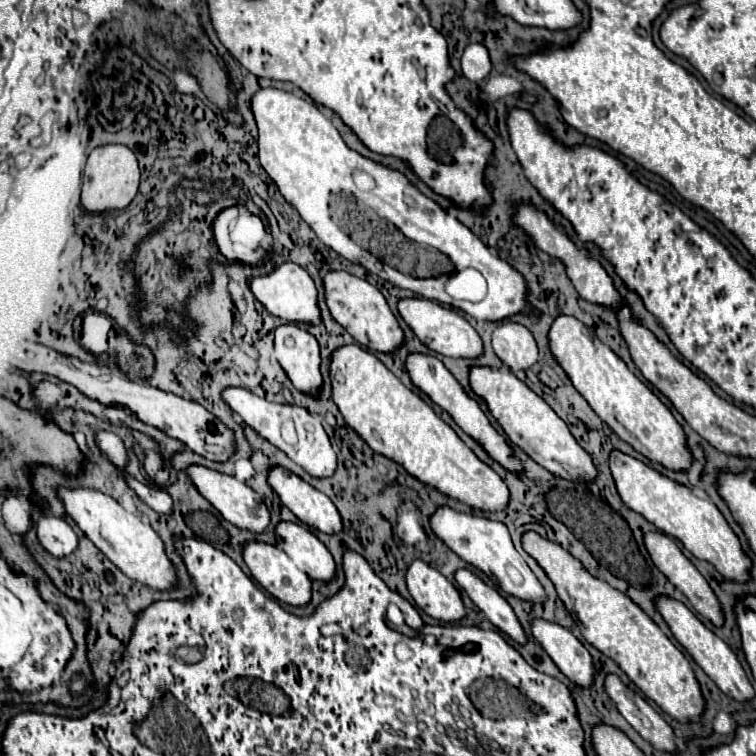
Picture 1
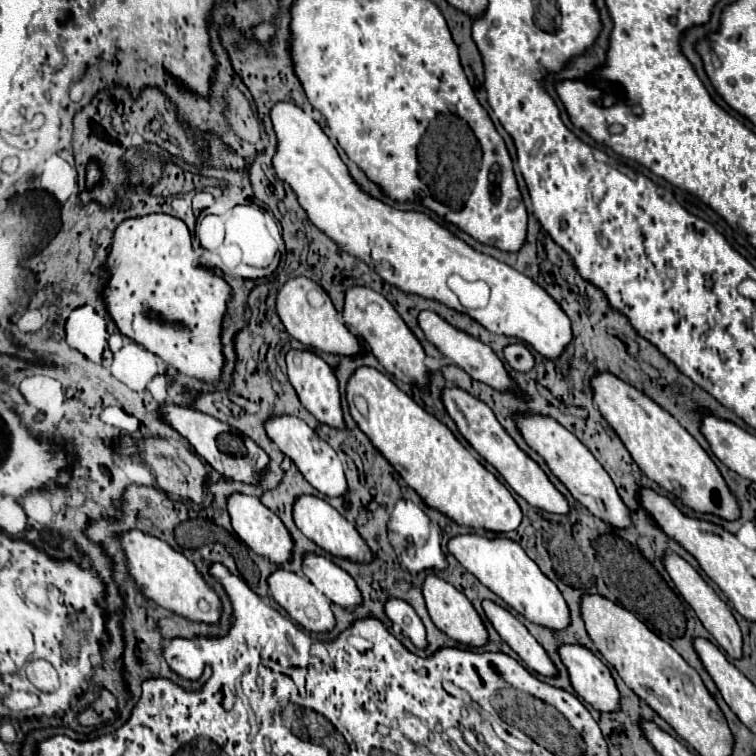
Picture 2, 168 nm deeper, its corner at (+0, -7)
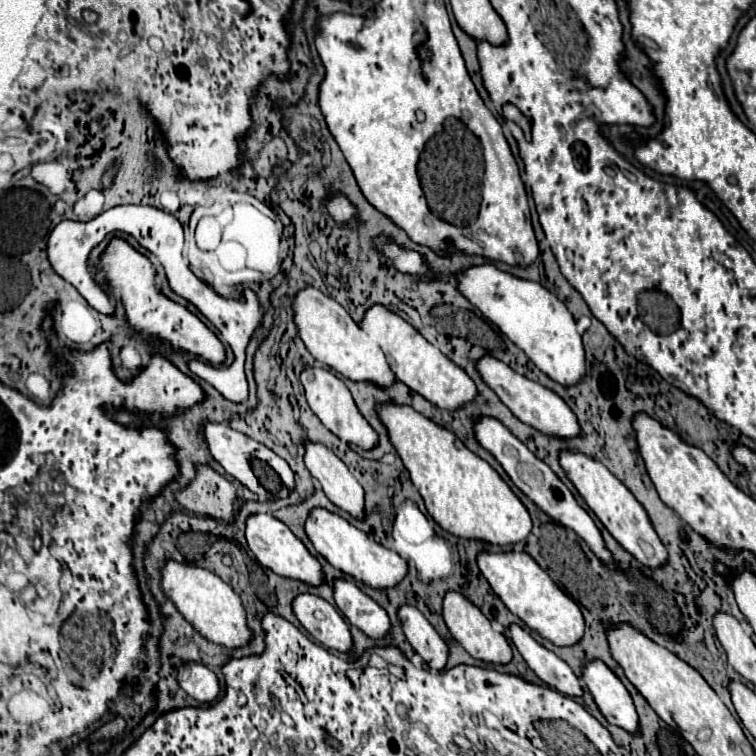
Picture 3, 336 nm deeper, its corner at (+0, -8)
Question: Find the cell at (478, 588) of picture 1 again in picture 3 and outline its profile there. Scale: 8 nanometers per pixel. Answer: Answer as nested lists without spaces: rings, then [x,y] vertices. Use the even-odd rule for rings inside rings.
[[[511,625],[511,639],[523,655],[523,659],[527,661],[527,665],[543,683],[567,697],[583,695],[583,687],[579,685],[579,679],[571,671],[571,667],[553,651],[539,645],[525,629],[521,629],[519,625]]]

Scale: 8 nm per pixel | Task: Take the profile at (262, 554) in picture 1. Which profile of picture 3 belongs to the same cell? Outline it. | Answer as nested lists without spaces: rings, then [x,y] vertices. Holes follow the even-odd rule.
[[[297,595],[293,601],[293,611],[301,625],[323,643],[327,649],[349,653],[353,647],[351,631],[341,613],[329,605],[325,599],[315,595]]]

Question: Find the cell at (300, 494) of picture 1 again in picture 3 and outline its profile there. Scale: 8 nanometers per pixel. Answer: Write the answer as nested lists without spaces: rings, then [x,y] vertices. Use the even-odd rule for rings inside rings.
[[[313,509],[307,523],[305,523],[305,531],[311,539],[311,543],[315,545],[315,549],[339,571],[343,571],[345,575],[365,583],[367,587],[373,589],[391,589],[395,585],[399,585],[407,573],[407,561],[401,559],[395,551],[385,549],[383,545],[375,543],[371,537],[367,537],[363,531],[359,531],[357,527],[353,527],[349,521],[345,521],[343,517],[327,511],[327,509]]]

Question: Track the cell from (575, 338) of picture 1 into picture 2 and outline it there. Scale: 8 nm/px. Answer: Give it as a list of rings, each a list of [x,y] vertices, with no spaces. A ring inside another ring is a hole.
[[[609,372],[593,374],[591,386],[593,402],[601,410],[601,416],[609,422],[609,426],[629,450],[631,458],[651,480],[675,494],[695,512],[711,512],[727,520],[735,520],[739,516],[737,500],[729,492],[713,460],[667,410],[663,410],[635,386],[629,386],[625,380]]]

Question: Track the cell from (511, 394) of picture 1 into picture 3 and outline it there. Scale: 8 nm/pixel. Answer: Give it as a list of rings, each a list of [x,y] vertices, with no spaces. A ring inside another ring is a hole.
[[[561,451],[561,467],[567,471],[567,477],[573,481],[589,509],[599,517],[599,521],[607,527],[607,531],[621,543],[625,551],[629,551],[641,565],[649,569],[663,567],[669,561],[665,545],[655,533],[645,507],[633,497],[633,493],[599,461],[571,451]]]

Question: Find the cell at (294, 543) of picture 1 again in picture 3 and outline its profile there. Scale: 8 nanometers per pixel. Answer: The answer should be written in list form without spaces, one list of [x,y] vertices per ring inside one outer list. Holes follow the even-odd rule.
[[[335,579],[335,603],[351,625],[371,639],[383,639],[391,633],[391,621],[383,607],[367,597],[353,581]]]

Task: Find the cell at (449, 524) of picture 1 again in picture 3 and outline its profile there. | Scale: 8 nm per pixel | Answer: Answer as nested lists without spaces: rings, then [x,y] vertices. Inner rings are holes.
[[[517,551],[481,553],[477,557],[477,565],[507,609],[517,615],[529,629],[537,631],[543,639],[557,647],[571,647],[583,639],[585,619],[581,609],[553,583],[553,579],[535,563],[533,557]]]

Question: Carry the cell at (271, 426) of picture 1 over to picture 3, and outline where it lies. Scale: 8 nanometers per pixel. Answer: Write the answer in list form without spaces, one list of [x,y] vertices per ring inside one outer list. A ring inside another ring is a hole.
[[[305,443],[305,449],[305,465],[311,475],[321,483],[329,501],[353,515],[355,519],[365,519],[363,487],[347,469],[347,465],[337,459],[337,455],[325,445]]]

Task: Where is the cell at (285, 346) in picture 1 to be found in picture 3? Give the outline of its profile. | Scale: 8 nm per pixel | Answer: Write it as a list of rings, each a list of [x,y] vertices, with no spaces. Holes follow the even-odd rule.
[[[305,369],[301,373],[301,383],[305,387],[305,393],[307,393],[307,403],[309,407],[313,409],[313,413],[321,419],[321,423],[331,431],[335,433],[337,437],[345,443],[357,445],[365,451],[373,449],[379,445],[379,435],[377,431],[369,425],[369,421],[359,413],[347,385],[335,377],[331,371],[325,371],[325,369]]]

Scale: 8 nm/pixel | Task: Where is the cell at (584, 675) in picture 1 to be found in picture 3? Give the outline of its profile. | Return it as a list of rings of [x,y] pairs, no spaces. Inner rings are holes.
[[[591,661],[585,665],[583,681],[611,725],[621,727],[631,735],[639,735],[639,715],[635,711],[633,699],[625,685],[603,661]]]

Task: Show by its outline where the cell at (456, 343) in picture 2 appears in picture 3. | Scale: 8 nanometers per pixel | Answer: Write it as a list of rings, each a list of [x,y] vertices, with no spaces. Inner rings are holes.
[[[485,355],[477,363],[477,369],[479,369],[483,381],[499,395],[499,399],[511,409],[511,413],[517,419],[521,419],[525,425],[529,425],[529,427],[545,433],[545,435],[553,435],[557,439],[573,439],[573,437],[581,435],[581,425],[577,423],[577,415],[571,411],[571,407],[555,391],[519,375],[509,365],[495,359],[493,355]]]

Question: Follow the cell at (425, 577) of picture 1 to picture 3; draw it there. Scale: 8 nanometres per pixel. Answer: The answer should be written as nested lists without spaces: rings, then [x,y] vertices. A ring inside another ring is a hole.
[[[449,591],[443,599],[443,619],[451,631],[451,635],[455,637],[455,641],[473,657],[485,663],[493,663],[493,665],[507,665],[513,659],[513,651],[509,641],[505,639],[503,633],[493,631],[491,621],[471,603],[467,601],[461,593]]]

